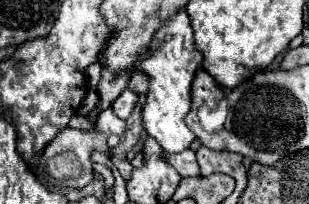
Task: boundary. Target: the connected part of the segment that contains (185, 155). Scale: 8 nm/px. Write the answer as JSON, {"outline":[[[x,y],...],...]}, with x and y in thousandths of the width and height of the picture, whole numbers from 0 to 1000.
{"outline":[[[602,730],[589,750],[524,750],[524,779],[550,799],[583,868],[641,868],[641,809],[634,809],[634,760],[621,730]]]}

